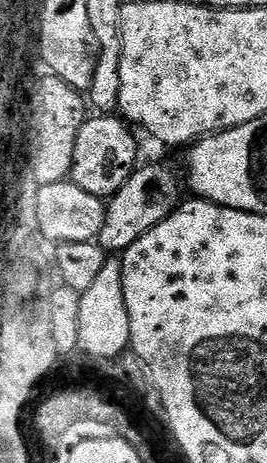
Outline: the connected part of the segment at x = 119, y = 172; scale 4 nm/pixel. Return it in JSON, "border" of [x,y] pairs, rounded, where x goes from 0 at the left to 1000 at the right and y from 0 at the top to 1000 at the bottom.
{"border":[[[345,248],[318,257],[307,283],[292,283],[292,309],[277,309],[277,352],[262,389],[307,404],[307,413],[337,413],[337,421],[356,425],[431,425],[472,387],[487,387],[487,378],[517,363],[509,296],[491,283],[498,285],[434,248]]]}

